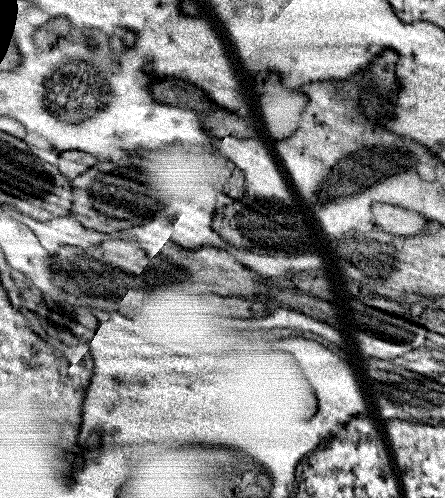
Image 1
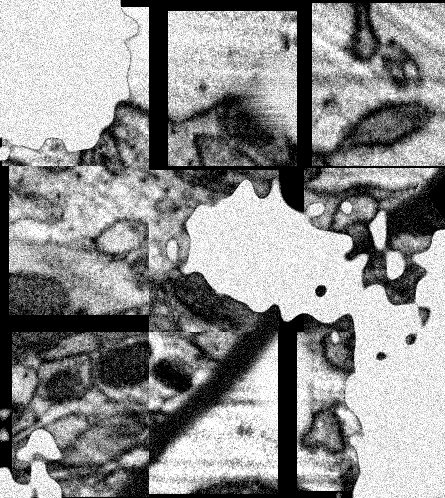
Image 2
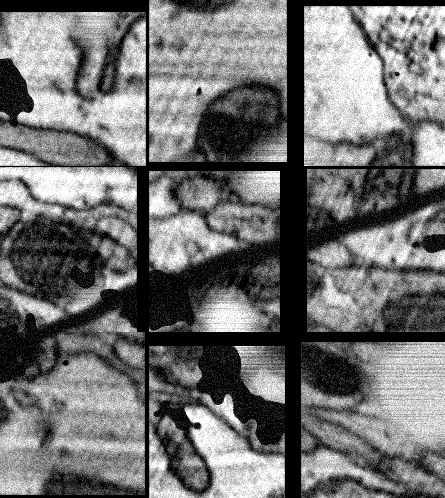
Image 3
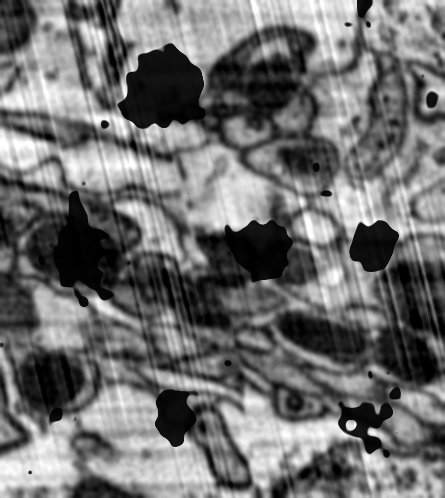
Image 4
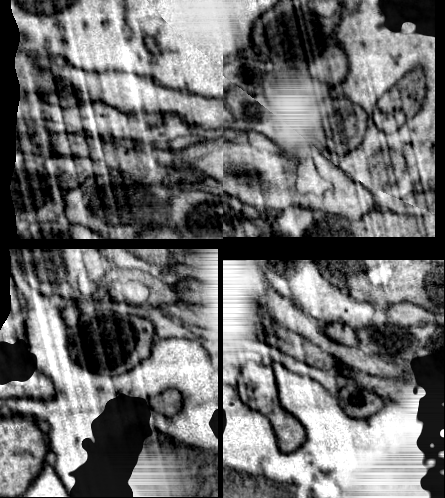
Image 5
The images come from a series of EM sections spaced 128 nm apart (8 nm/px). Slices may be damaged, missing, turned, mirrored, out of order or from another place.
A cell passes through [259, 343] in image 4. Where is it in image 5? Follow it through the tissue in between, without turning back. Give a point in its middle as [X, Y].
[342, 333]

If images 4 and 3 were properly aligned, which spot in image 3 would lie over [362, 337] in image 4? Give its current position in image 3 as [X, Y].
[347, 369]

